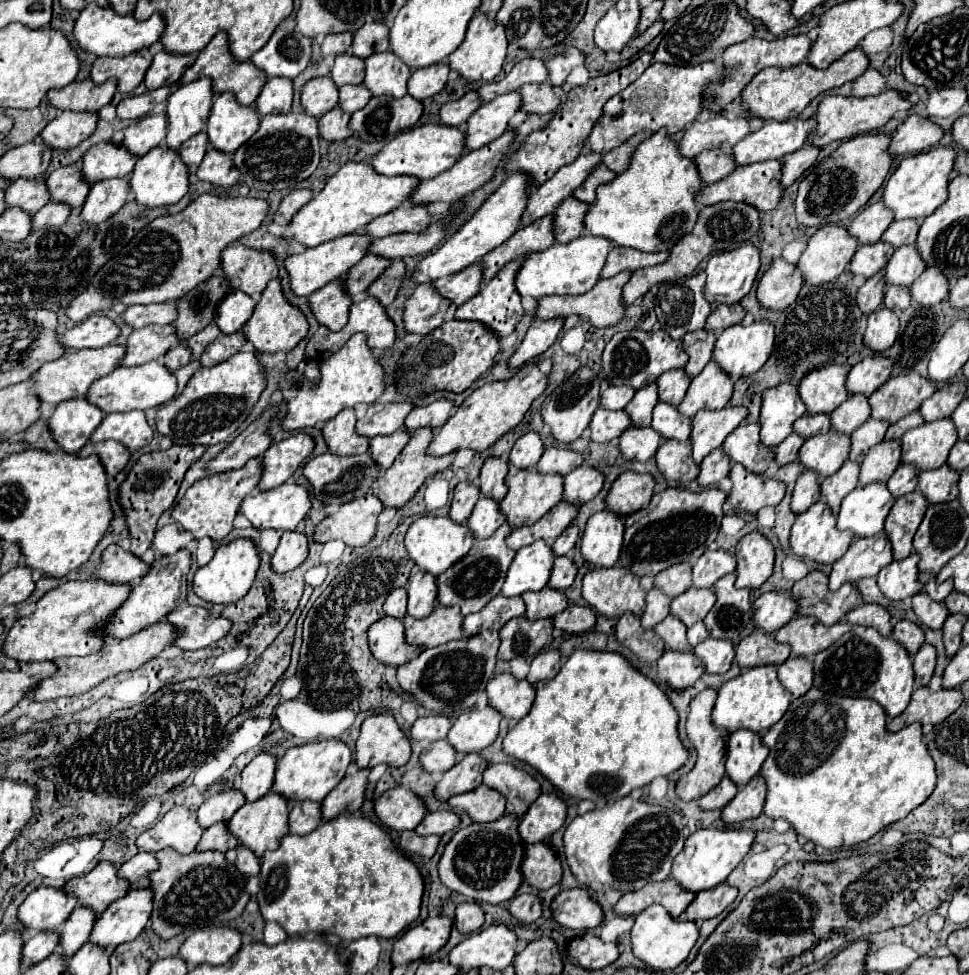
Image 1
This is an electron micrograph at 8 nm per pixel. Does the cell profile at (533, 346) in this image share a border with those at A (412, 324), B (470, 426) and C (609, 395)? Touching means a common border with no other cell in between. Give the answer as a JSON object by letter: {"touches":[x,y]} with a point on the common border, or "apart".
{"A":"apart","B":{"touches":[526,363]},"C":"apart"}

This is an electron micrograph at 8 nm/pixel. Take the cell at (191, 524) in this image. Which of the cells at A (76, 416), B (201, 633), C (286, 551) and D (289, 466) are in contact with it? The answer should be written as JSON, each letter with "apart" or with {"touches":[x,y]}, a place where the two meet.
{"A":"apart","B":"apart","C":"apart","D":{"touches":[261,472]}}

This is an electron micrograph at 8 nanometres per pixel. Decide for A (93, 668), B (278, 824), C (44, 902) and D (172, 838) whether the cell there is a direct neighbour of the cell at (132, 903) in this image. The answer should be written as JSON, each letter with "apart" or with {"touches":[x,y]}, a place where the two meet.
{"A":"apart","B":"apart","C":"apart","D":"apart"}

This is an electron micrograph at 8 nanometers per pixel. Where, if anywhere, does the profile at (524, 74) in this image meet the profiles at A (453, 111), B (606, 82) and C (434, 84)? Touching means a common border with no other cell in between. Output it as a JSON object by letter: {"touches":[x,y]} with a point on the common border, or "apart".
{"A":{"touches":[479,96]},"B":"apart","C":"apart"}

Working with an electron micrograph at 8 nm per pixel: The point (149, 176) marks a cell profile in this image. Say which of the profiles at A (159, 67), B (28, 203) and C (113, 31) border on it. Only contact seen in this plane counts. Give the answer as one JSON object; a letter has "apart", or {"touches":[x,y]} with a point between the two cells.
{"A":"apart","B":"apart","C":"apart"}

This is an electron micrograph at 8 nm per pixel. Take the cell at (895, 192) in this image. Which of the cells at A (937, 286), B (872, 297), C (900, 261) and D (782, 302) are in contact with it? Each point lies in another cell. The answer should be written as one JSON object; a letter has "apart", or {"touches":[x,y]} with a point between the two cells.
{"A":"apart","B":"apart","C":"apart","D":"apart"}

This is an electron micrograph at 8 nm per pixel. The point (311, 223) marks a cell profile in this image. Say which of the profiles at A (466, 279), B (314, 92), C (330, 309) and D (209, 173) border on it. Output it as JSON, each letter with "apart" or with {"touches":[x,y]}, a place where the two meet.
{"A":"apart","B":"apart","C":"apart","D":"apart"}

